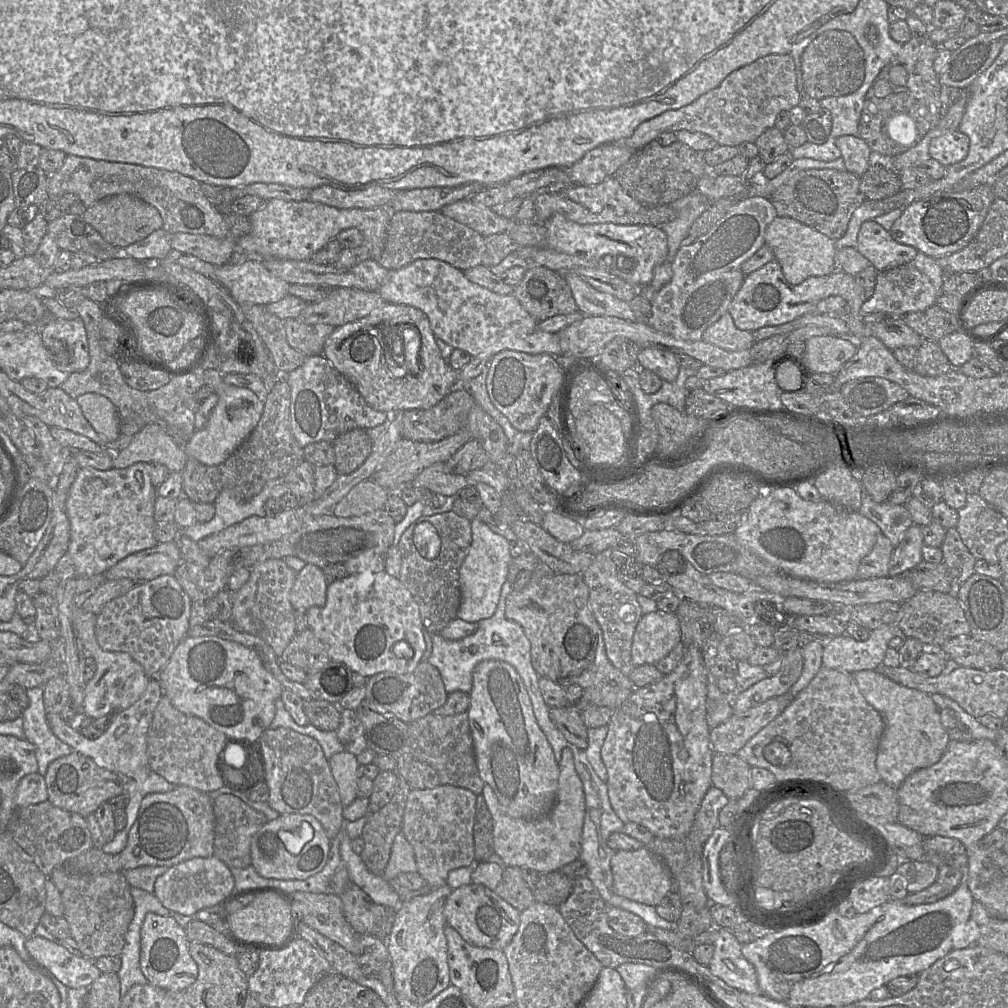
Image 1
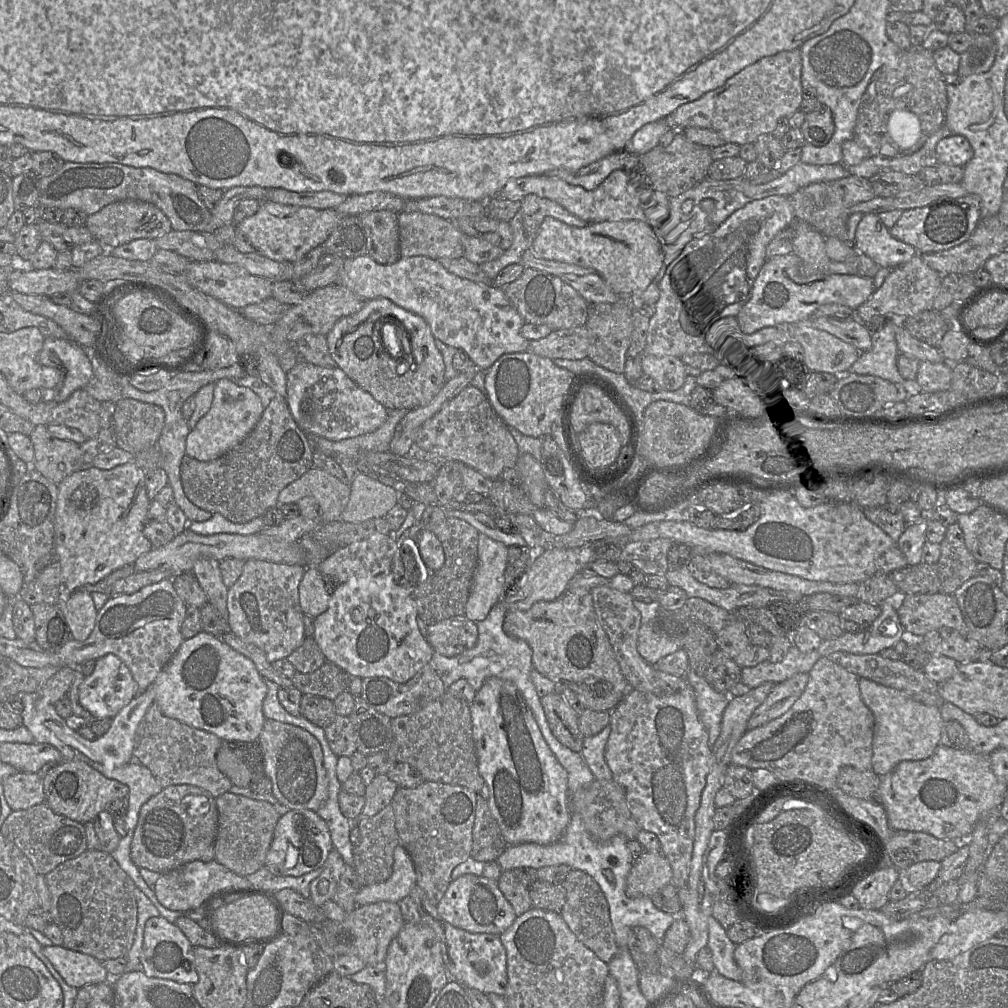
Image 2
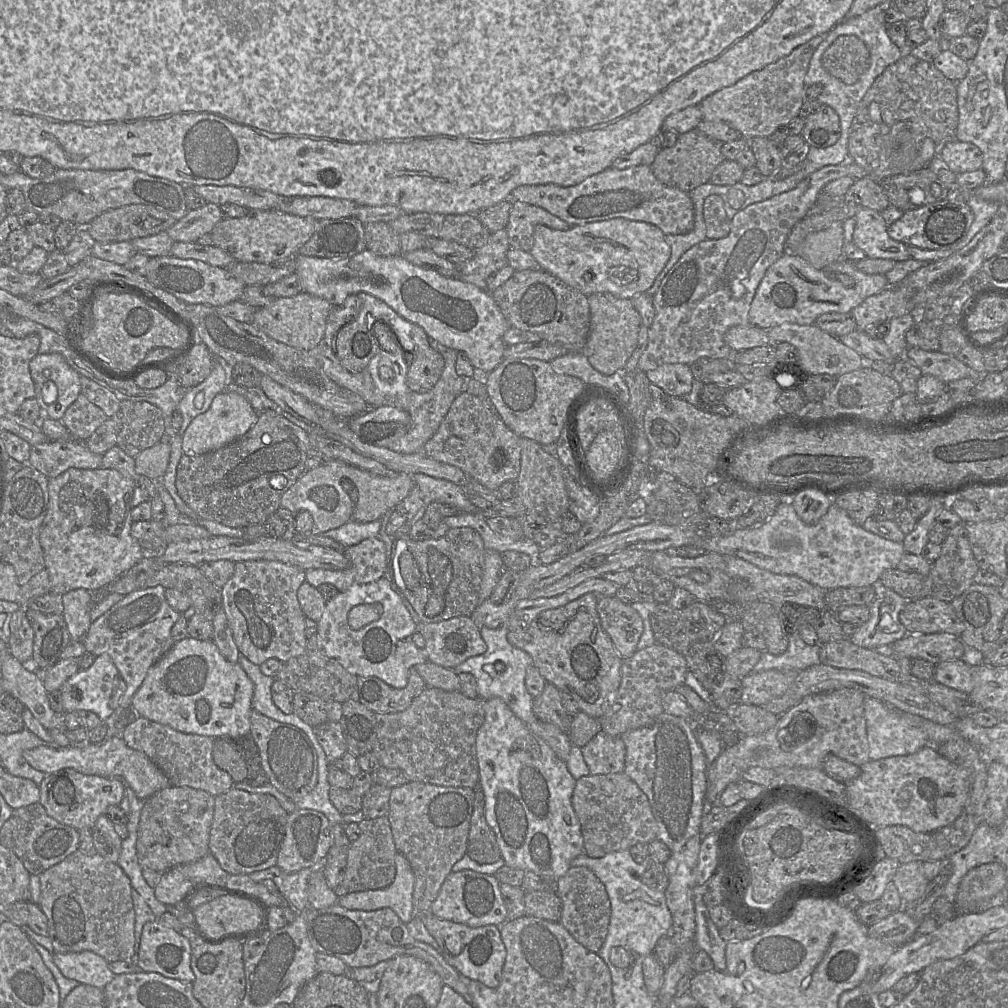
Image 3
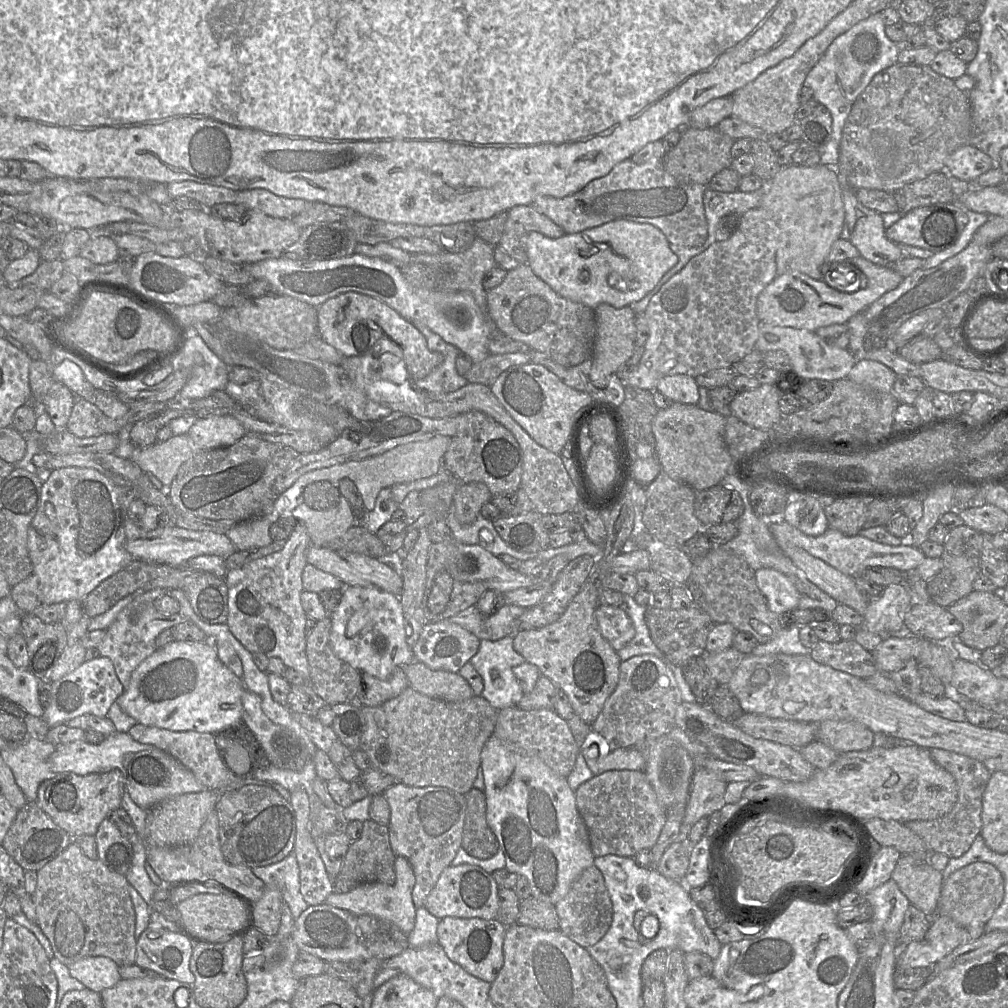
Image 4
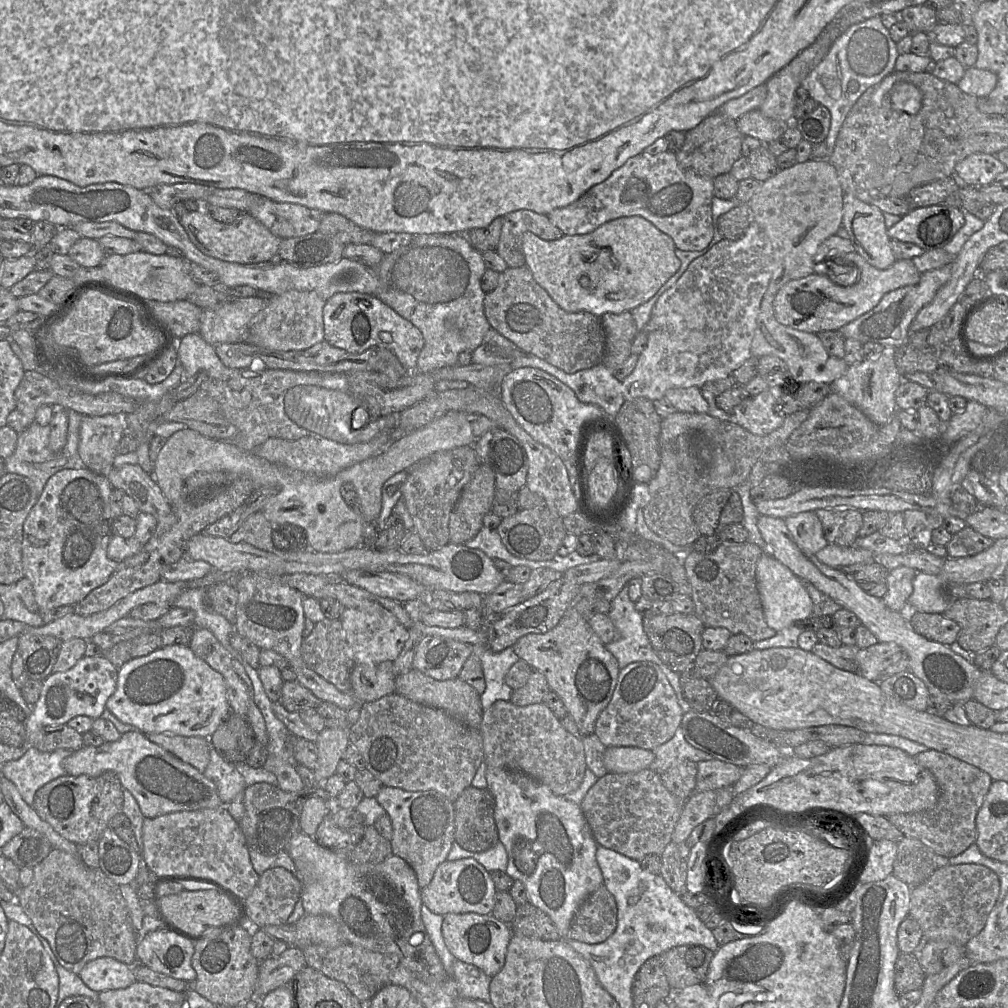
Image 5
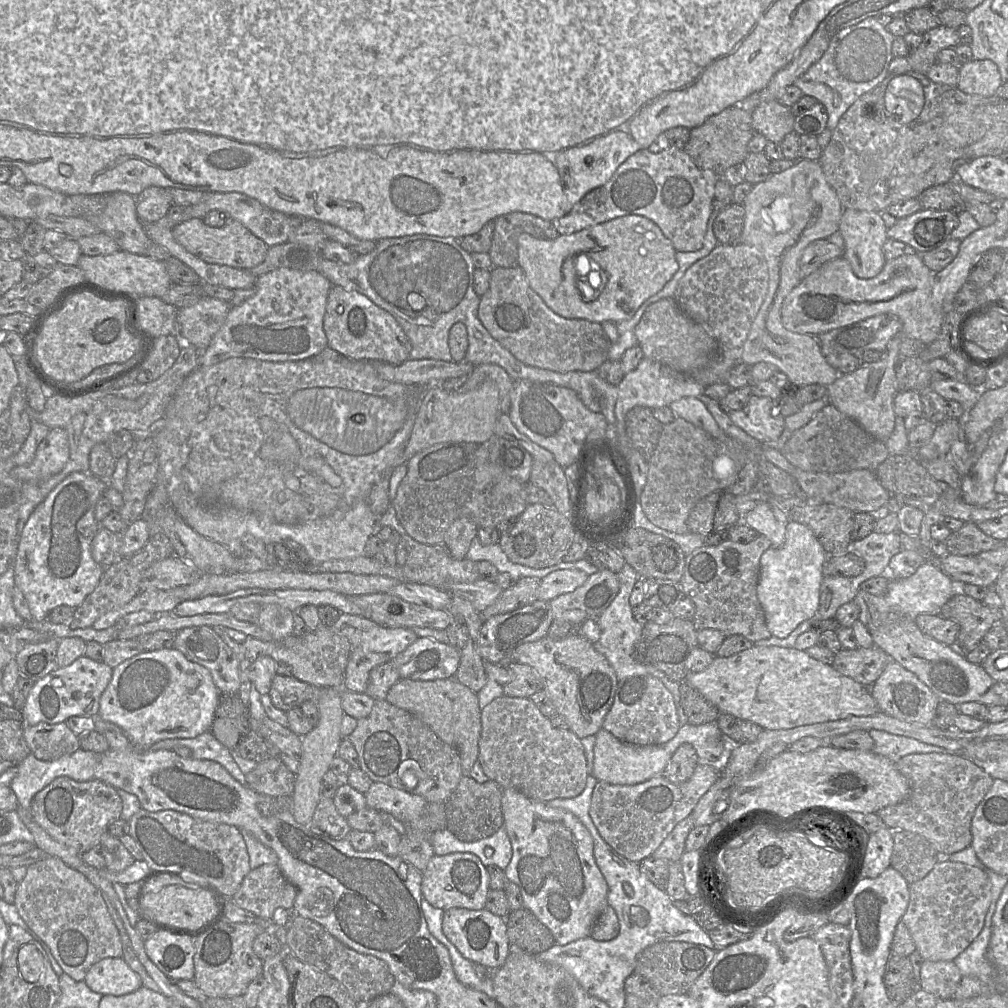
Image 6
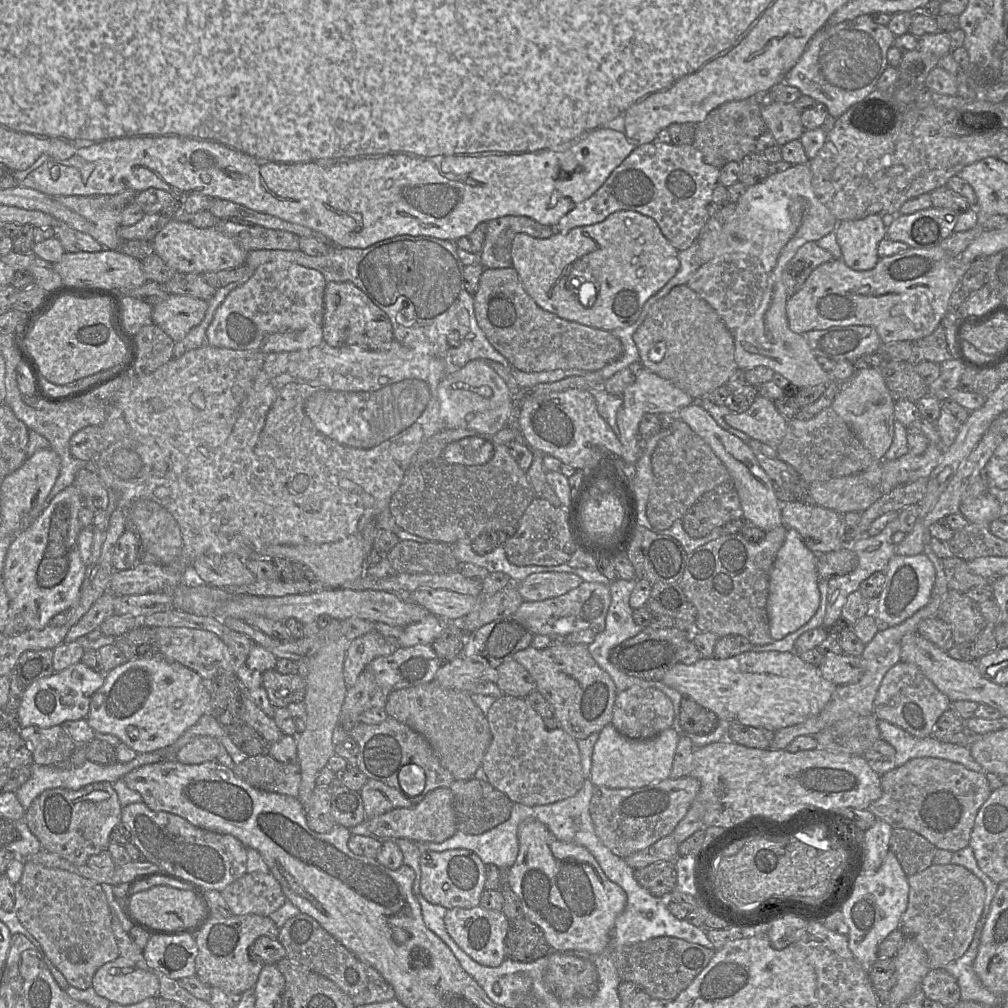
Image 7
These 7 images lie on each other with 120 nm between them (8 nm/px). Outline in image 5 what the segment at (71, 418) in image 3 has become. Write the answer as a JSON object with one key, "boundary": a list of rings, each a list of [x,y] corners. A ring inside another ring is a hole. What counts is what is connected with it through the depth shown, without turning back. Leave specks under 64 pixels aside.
{"boundary":[[[123,415],[84,416],[79,429],[78,447],[83,466],[107,476],[113,468],[123,431]]]}

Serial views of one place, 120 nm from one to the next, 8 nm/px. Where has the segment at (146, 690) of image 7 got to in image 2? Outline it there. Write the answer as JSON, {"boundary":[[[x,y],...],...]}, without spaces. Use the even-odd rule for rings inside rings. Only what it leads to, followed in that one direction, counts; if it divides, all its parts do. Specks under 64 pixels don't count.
{"boundary":[[[207,632],[184,639],[149,687],[155,691],[154,704],[165,716],[213,733],[224,742],[257,741],[263,730],[266,679],[252,660]]]}

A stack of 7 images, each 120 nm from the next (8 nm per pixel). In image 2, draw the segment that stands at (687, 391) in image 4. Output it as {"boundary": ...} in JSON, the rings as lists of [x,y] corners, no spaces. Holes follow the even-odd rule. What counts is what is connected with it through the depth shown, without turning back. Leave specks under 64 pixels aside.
{"boundary":[[[642,356],[643,373],[655,379],[661,390],[674,391],[685,381],[686,370],[683,362],[676,356]]]}

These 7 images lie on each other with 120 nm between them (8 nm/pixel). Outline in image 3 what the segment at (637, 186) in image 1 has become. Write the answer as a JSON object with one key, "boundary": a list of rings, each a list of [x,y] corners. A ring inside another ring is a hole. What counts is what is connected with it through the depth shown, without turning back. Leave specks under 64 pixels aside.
{"boundary":[[[697,128],[679,134],[672,147],[660,148],[650,165],[655,177],[663,184],[690,192],[699,185],[710,182],[714,169],[724,160],[721,144]]]}

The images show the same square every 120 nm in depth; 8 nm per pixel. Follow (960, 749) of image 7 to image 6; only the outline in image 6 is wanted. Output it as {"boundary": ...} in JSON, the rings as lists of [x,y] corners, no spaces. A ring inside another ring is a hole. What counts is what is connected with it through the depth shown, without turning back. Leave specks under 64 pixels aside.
{"boundary":[[[872,729],[869,731],[874,740],[872,749],[876,754],[882,755],[894,763],[909,754],[931,753],[957,754],[942,747],[926,744],[916,739],[890,734],[885,731]]]}

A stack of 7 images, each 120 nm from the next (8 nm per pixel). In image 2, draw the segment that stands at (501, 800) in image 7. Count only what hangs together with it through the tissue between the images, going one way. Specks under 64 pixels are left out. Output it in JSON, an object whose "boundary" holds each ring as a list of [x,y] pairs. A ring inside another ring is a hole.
{"boundary":[[[478,793],[472,832],[471,857],[484,863],[497,861],[507,846],[499,825],[490,812],[488,801]]]}

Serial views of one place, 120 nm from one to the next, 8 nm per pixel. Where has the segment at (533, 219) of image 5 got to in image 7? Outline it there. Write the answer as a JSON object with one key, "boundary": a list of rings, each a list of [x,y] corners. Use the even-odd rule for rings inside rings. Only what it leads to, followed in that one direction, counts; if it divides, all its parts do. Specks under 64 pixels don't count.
{"boundary":[[[507,215],[489,221],[480,263],[486,268],[510,268],[513,266],[511,248],[514,237],[525,233],[535,238],[550,238],[557,233],[554,226],[542,225],[527,216]]]}

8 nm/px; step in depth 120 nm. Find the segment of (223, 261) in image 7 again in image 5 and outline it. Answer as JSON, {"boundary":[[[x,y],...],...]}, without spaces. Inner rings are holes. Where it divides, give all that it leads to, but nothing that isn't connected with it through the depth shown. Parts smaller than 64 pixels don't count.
{"boundary":[[[207,207],[202,211],[192,211],[184,214],[180,217],[180,223],[187,232],[190,240],[202,253],[222,261],[238,264],[254,264],[270,261],[276,255],[282,240],[248,212],[241,212],[232,223],[226,224],[215,220],[209,214]]]}

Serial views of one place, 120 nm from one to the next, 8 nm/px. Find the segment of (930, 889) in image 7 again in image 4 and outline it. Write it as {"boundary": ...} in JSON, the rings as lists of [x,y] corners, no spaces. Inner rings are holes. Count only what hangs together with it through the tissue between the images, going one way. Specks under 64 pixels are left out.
{"boundary":[[[974,862],[952,873],[941,888],[937,915],[950,917],[964,928],[984,928],[1004,896],[1004,880],[990,863]]]}

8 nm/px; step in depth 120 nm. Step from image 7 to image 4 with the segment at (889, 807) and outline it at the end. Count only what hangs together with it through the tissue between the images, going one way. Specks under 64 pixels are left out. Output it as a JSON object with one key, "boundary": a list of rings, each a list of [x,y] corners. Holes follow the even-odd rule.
{"boundary":[[[939,748],[929,750],[932,759],[954,777],[957,785],[956,803],[941,818],[928,821],[909,821],[904,824],[924,840],[928,851],[941,853],[949,858],[957,858],[968,851],[981,832],[982,796],[992,772],[984,764],[968,756]]]}

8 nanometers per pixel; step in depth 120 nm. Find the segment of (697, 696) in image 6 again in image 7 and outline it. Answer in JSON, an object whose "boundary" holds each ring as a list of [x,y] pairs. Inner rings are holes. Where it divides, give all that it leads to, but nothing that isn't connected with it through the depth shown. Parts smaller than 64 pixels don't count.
{"boundary":[[[683,697],[680,705],[680,725],[683,731],[705,735],[719,725],[719,718],[689,697]]]}

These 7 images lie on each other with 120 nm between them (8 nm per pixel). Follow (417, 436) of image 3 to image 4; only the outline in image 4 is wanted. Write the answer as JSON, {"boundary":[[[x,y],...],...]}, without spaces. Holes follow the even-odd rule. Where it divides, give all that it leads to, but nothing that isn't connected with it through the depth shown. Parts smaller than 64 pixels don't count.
{"boundary":[[[413,324],[426,338],[428,348],[444,356],[443,363],[426,377],[414,381],[416,386],[424,391],[444,394],[455,392],[469,382],[456,369],[456,359],[460,350],[445,342],[438,334],[432,332],[423,324]]]}

